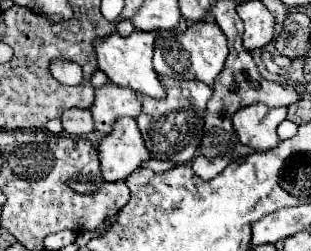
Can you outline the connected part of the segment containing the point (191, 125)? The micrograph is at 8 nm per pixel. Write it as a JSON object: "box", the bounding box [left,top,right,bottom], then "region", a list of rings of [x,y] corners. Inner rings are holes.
{"box":[136,77,212,165],"region":[[[160,77],[160,81],[166,89],[166,99],[156,101],[152,97],[140,97],[144,111],[136,123],[142,131],[146,149],[154,159],[168,159],[182,165],[192,161],[196,149],[200,147],[204,131],[204,109],[212,97],[212,87],[200,81],[178,81],[170,77]]]}

